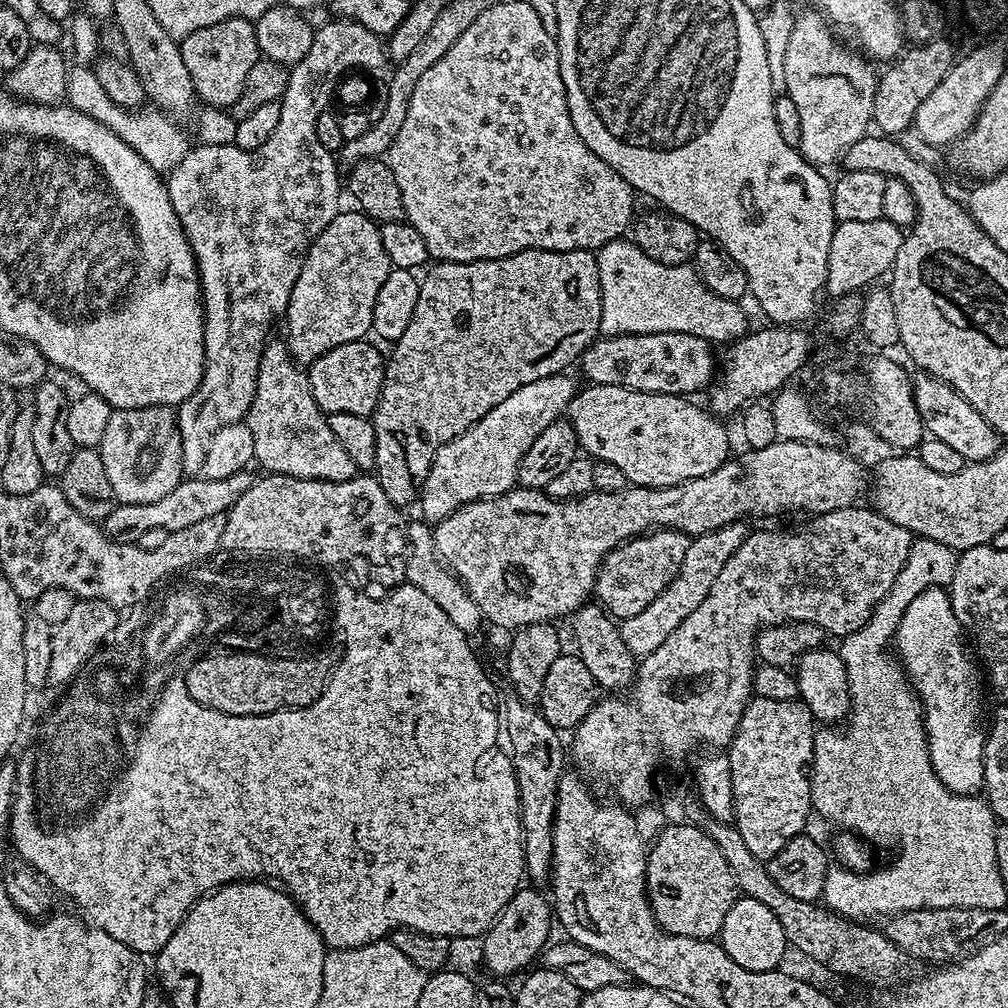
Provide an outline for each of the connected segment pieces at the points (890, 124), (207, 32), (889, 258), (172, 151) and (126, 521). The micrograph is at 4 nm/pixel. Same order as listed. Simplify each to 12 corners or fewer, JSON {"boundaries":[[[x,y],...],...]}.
{"boundaries":[[[948,38],[905,51],[876,82],[872,124],[899,137],[946,78]],[[231,16],[183,37],[205,105],[231,109],[262,59],[255,23]],[[883,218],[839,221],[824,292],[850,296],[887,277],[904,237]],[[73,71],[71,107],[114,130],[157,174],[188,153],[179,123],[120,108]],[[253,473],[185,478],[158,502],[117,503],[104,535],[135,544],[223,516]]]}

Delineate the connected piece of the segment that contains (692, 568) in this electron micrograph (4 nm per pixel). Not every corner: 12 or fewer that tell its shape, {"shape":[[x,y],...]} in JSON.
{"shape":[[750,528],[689,539],[670,586],[619,623],[633,656],[666,642],[706,594]]}

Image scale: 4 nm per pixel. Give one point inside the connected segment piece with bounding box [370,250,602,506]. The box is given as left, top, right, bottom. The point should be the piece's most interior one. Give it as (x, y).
(481, 330)

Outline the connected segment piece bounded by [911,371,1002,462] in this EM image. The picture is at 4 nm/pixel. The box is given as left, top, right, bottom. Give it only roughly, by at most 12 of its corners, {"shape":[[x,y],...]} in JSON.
{"shape":[[936,376],[911,377],[928,436],[966,462],[988,460],[1000,433]]}

